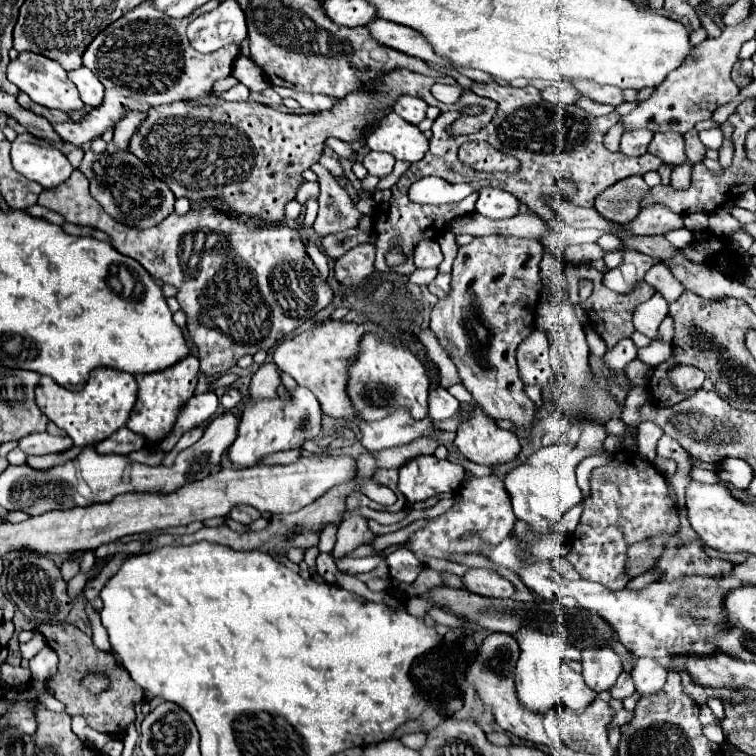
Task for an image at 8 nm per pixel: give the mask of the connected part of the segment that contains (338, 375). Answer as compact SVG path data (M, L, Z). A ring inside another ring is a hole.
M331 320L321 328L301 332L301 334L285 340L283 344L279 344L273 354L273 362L285 374L289 374L299 386L309 388L317 396L321 410L325 414L329 414L333 418L353 418L355 412L345 394L347 368L349 368L349 360L353 360L353 356L357 354L357 342L361 340L363 332L369 332L371 328L373 328L371 324Z

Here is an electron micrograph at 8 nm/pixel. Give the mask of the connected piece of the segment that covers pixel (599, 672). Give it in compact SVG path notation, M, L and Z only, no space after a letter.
M587 648L583 650L583 678L585 678L585 684L595 690L597 694L601 692L607 692L617 676L623 672L623 664L621 664L621 658L611 652L609 648L601 648L601 650L595 650L595 648Z

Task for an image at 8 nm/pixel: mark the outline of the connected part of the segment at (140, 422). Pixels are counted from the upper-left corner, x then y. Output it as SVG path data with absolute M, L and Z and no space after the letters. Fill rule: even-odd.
M193 354L185 356L185 360L179 360L177 364L173 364L173 368L165 368L165 372L151 372L151 374L137 374L137 386L139 386L139 396L137 396L137 404L133 406L133 412L129 416L127 428L131 428L137 434L143 434L149 442L159 442L163 440L177 418L177 408L181 404L185 404L189 400L189 384L181 382L177 388L173 386L173 380L189 380L189 366L181 366L179 364L197 364L197 358Z

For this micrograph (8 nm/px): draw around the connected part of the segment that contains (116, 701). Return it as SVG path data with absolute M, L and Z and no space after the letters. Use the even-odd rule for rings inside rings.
M39 624L37 632L45 636L47 644L59 656L59 670L53 676L49 690L53 690L53 696L65 704L67 714L83 716L87 724L99 732L125 734L129 724L135 722L135 706L143 702L145 692L131 680L129 672L123 670L123 666L117 662L117 656L97 650L91 638L73 624ZM89 672L97 672L109 678L109 688L105 688L103 692L89 692L89 688L85 688L83 684L83 676Z

